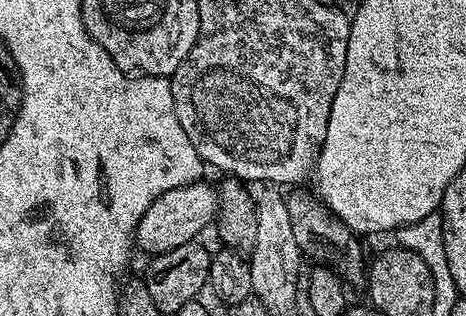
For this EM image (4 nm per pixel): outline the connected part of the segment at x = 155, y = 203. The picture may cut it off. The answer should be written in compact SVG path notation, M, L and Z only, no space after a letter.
M205 181L188 183L175 189L167 189L163 197L155 197L147 205L147 213L137 226L135 243L146 251L149 257L168 253L198 238L205 226L212 224L217 218L217 187L208 187Z

